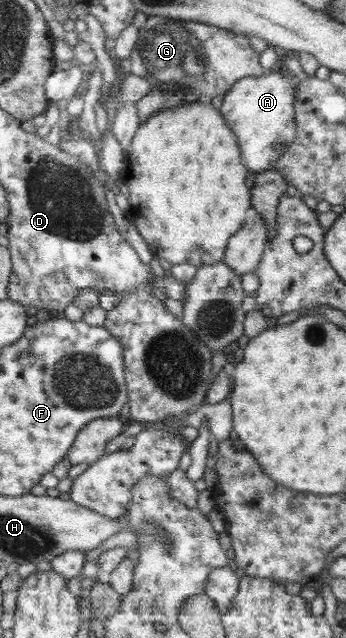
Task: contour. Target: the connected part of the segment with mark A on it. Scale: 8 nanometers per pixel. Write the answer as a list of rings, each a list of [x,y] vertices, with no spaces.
[[[279,70],[277,72],[264,71],[258,76],[236,80],[224,93],[218,111],[236,138],[242,164],[248,171],[260,173],[266,169],[272,169],[276,160],[284,154],[286,146],[294,141],[294,92],[296,92],[296,82],[292,81],[288,73]]]

